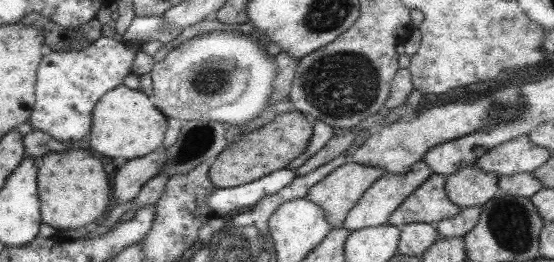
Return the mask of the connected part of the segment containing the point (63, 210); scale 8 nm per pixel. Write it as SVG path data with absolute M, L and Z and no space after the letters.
M69 149L65 153L49 153L39 157L37 165L37 195L39 195L39 211L41 211L41 223L49 225L57 230L74 230L77 227L91 228L97 221L97 217L107 213L106 207L109 205L109 183L107 177L101 169L101 163L91 157L87 151L81 149Z

